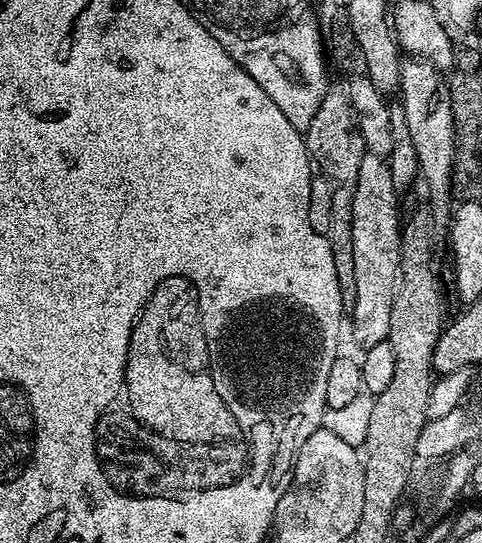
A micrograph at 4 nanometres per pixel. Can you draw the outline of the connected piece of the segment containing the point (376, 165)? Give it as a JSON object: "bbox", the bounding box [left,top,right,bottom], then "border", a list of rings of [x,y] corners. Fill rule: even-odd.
{"bbox":[350,153,402,349],"border":[[[365,153],[362,165],[358,168],[358,185],[354,193],[352,206],[352,244],[354,245],[354,309],[350,313],[352,319],[352,339],[367,349],[387,340],[390,333],[390,307],[393,304],[393,280],[397,272],[402,215],[396,204],[398,190],[390,175],[387,158]]]}

